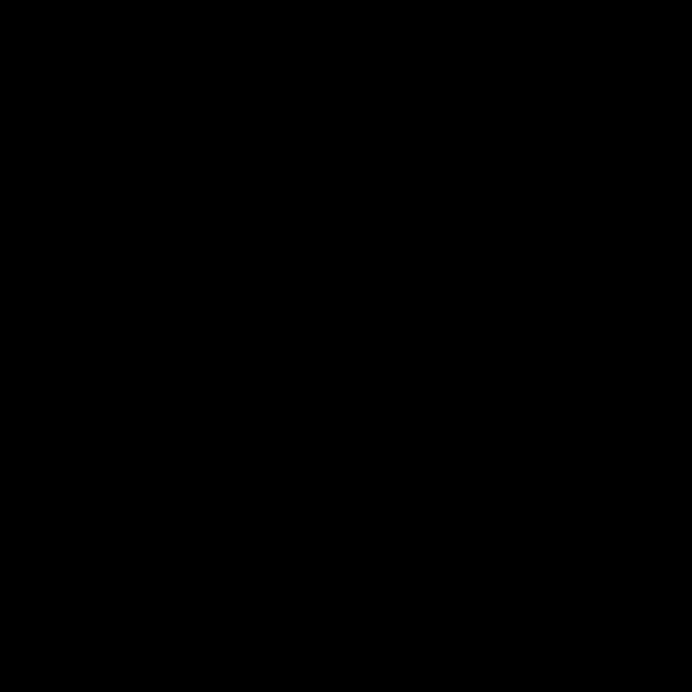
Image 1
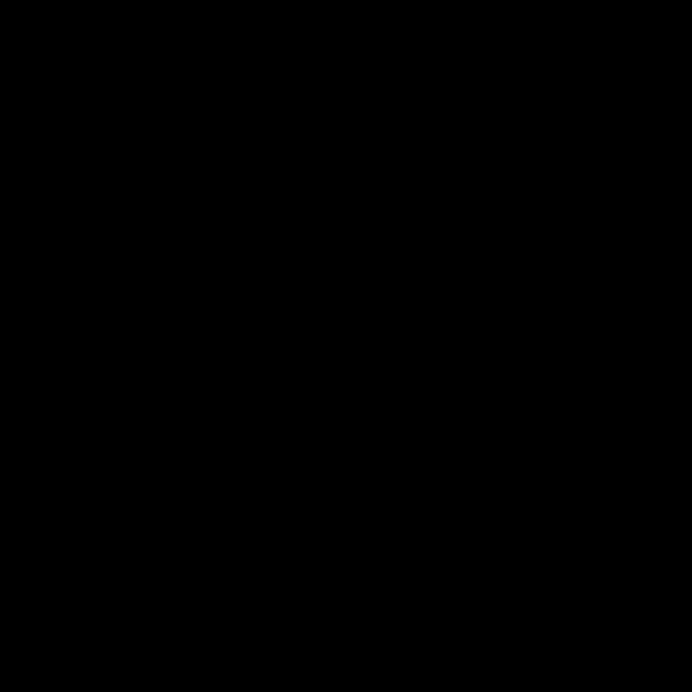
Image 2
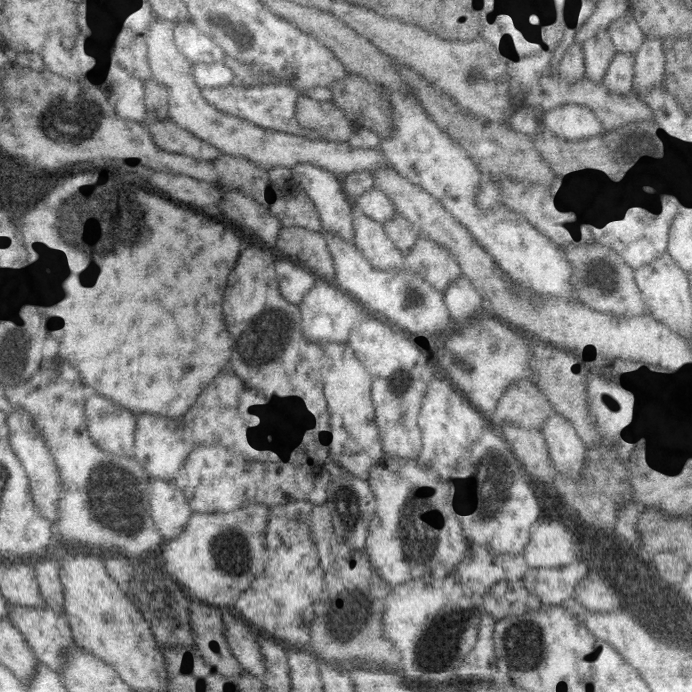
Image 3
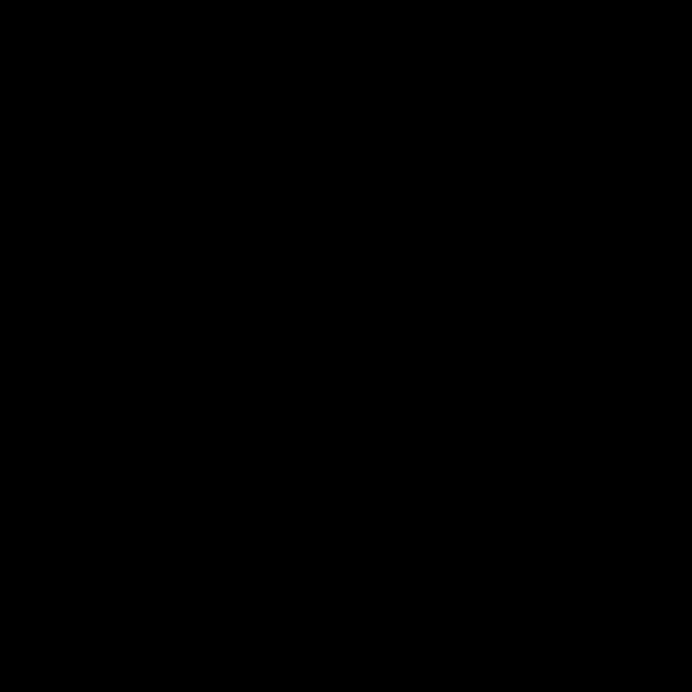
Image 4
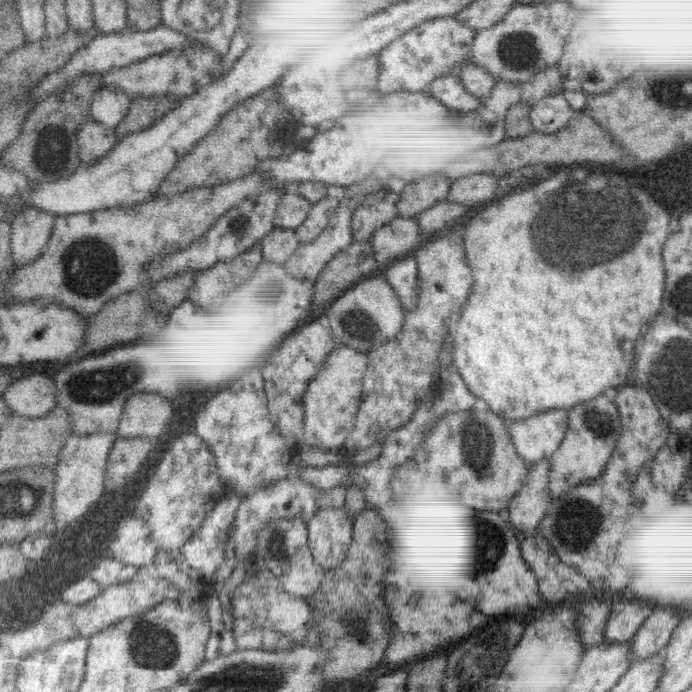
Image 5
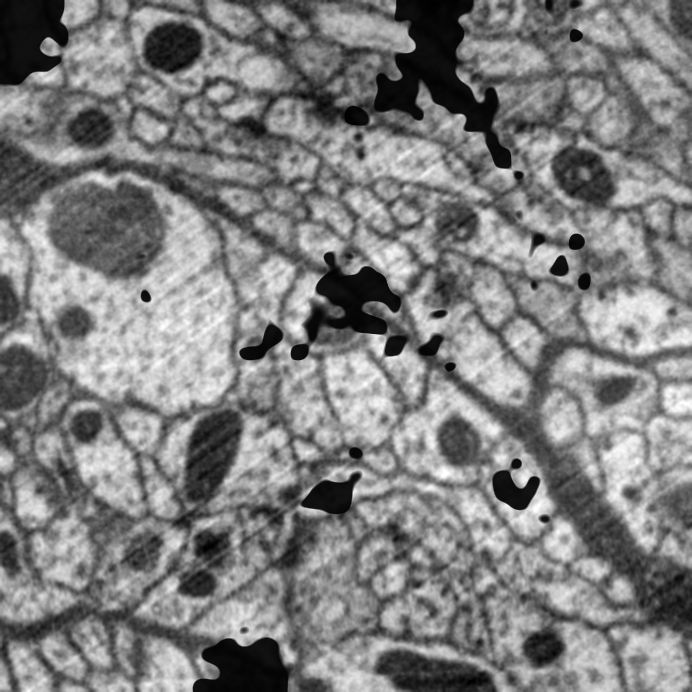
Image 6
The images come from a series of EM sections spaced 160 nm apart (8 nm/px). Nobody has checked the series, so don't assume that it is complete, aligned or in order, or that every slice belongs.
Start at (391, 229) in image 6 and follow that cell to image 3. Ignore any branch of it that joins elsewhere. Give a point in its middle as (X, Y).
(370, 238)

